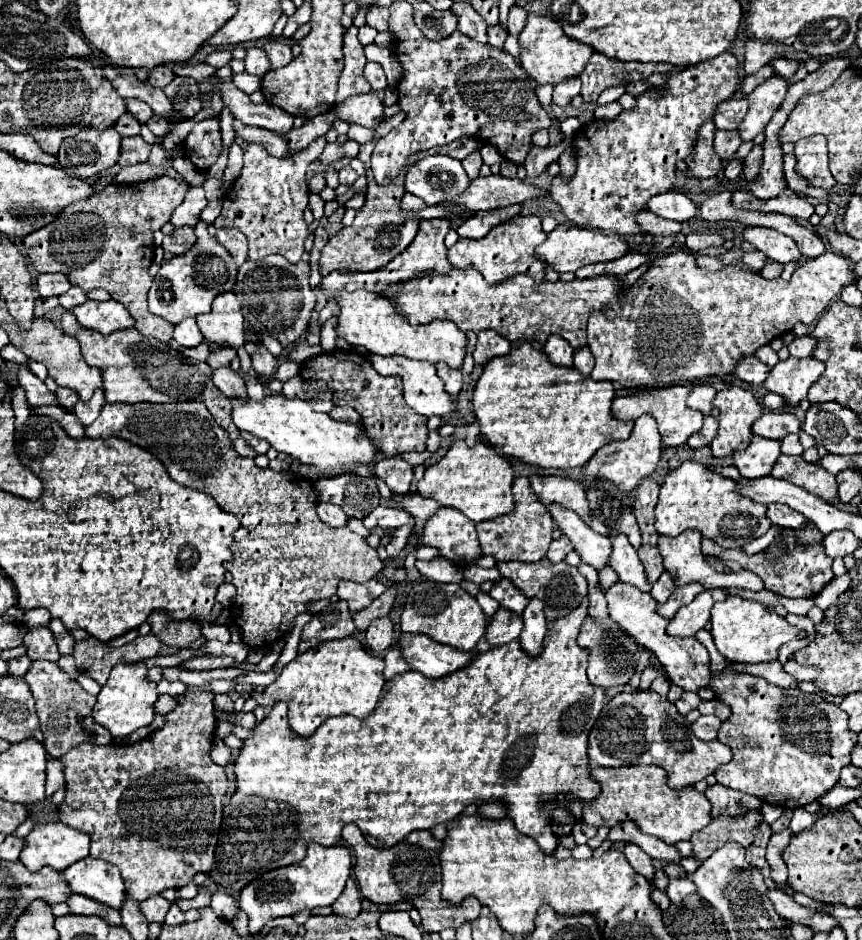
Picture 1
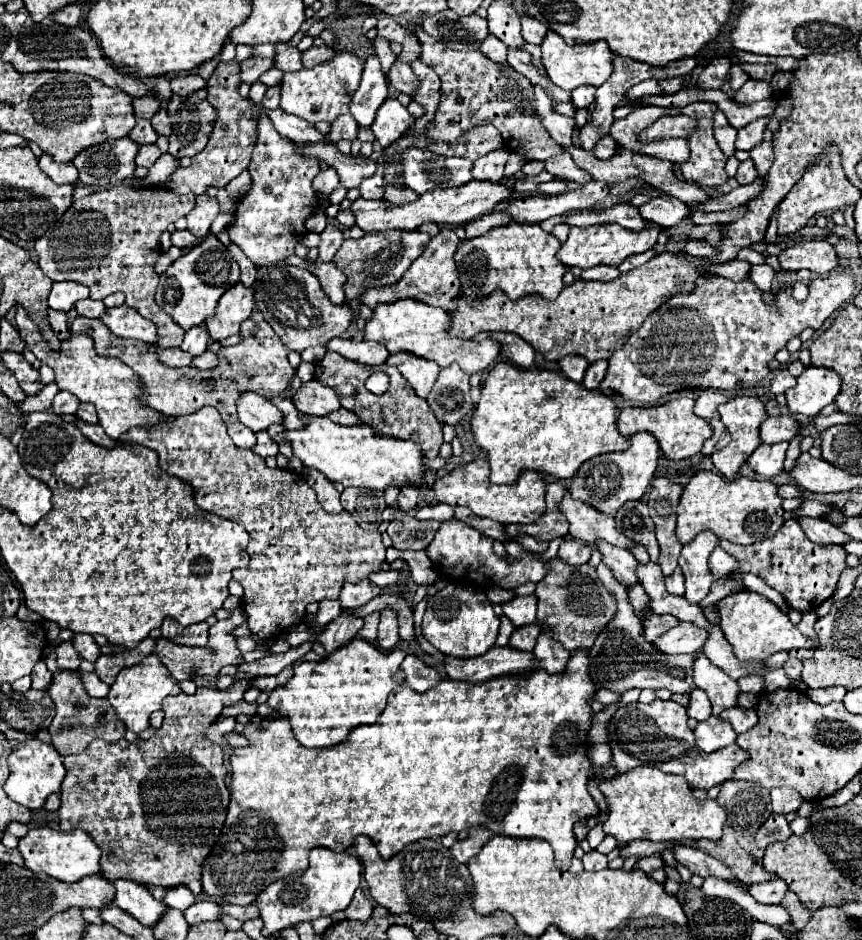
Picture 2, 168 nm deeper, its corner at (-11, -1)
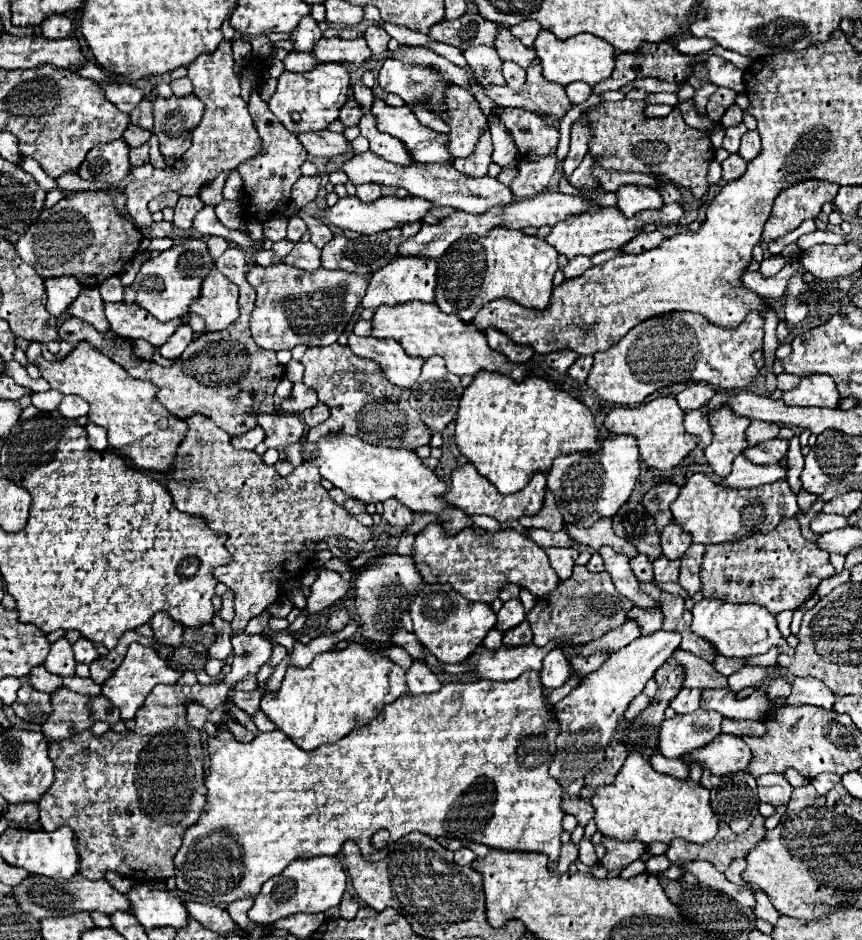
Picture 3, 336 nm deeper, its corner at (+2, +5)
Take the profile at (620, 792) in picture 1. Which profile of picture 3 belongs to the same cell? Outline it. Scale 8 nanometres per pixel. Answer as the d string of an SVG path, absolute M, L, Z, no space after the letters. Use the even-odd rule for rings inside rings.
M632 752L614 784L594 790L592 806L596 810L598 830L608 838L618 840L640 840L644 844L664 842L670 844L674 838L688 842L708 842L718 832L718 818L710 808L710 796L700 782L678 780L670 774L660 774L650 766L650 760L640 752Z

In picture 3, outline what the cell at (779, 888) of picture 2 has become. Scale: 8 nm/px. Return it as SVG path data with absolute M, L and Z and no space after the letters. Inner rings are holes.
M734 858L732 864L728 866L728 870L724 872L724 876L726 876L730 882L738 884L738 886L748 886L748 884L742 880L744 868L746 868L746 860L744 860L744 858Z

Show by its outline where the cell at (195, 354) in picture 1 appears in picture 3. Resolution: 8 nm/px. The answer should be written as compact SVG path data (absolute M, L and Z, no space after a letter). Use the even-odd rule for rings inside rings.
M134 340L132 342L132 352L136 358L142 358L142 360L150 360L154 348L150 344L146 344L144 340Z

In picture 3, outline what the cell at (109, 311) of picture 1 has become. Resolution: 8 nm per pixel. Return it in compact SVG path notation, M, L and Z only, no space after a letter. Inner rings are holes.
M116 302L116 304L106 304L106 318L110 322L110 328L126 338L126 340L146 340L150 342L154 348L160 348L172 334L174 330L184 324L184 320L170 320L170 322L160 322L154 320L154 316L150 316L146 310L138 308L136 304L124 304L124 302Z

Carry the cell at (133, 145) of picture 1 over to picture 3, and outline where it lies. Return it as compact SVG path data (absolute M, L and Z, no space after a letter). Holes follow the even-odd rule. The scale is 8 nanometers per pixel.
M144 144L142 148L132 148L130 150L130 162L132 166L142 166L142 164L148 164L148 144Z

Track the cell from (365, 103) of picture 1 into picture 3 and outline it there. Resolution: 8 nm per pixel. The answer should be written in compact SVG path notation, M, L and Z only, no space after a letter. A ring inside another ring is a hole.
M376 98L372 112L378 120L378 130L398 138L414 162L452 162L454 156L448 152L448 136L438 134L432 128L420 124L414 112L406 106L392 108L384 100Z

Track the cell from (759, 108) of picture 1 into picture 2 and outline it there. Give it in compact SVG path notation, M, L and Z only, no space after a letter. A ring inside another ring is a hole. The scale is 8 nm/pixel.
M771 116L767 118L757 118L751 124L747 124L745 128L739 130L737 134L737 142L735 148L737 150L751 150L753 146L757 146L763 140L763 132L767 130L767 124L771 122Z

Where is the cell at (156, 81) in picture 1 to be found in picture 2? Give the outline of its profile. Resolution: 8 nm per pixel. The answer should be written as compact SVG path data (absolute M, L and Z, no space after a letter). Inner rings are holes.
M183 74L183 76L171 78L171 92L179 96L187 96L199 88L205 88L205 84L207 82L199 74Z

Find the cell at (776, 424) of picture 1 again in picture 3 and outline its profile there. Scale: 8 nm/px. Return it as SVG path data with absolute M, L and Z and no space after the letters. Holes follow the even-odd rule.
M752 420L746 434L748 434L748 442L750 446L774 440L778 436L780 426L778 424L770 424L770 422L760 422L760 420Z

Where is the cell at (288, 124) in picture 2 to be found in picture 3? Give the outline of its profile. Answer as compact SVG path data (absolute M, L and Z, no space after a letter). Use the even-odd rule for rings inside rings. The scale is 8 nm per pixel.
M330 130L310 132L306 136L298 136L298 140L304 144L308 154L312 154L312 156L334 158L334 156L346 154L350 150L350 144L344 138L344 134L334 134Z

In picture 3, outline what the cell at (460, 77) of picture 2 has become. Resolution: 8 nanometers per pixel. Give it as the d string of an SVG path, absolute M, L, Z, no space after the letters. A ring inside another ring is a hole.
M500 108L500 118L524 158L548 156L556 150L560 132L558 128L548 126L538 114L522 112L522 108Z

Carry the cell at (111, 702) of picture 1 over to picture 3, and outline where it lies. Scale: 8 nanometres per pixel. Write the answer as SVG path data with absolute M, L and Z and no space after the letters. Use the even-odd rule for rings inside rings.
M134 642L134 644L130 644L128 654L126 654L124 662L120 664L120 668L102 686L102 694L120 710L122 720L130 720L130 718L134 718L136 710L142 708L144 698L150 694L150 690L156 684L160 684L160 682L162 684L174 684L174 682L178 682L180 676L182 676L182 672L178 672L166 660L162 660L154 648L148 648L148 646L142 646L142 644Z

